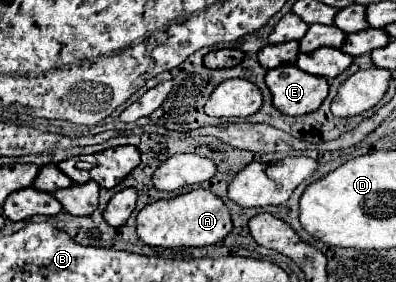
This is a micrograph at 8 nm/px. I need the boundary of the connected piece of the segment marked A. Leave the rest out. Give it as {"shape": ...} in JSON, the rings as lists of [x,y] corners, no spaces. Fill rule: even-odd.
{"shape":[[[191,190],[167,200],[147,204],[137,214],[137,234],[149,246],[179,248],[179,246],[211,246],[223,242],[231,232],[229,208],[209,190]]]}

